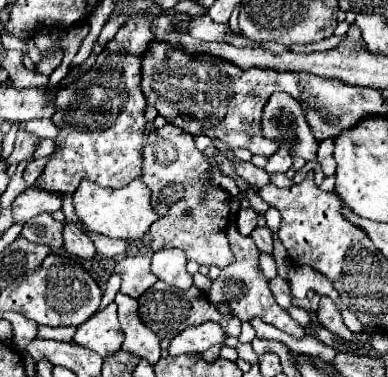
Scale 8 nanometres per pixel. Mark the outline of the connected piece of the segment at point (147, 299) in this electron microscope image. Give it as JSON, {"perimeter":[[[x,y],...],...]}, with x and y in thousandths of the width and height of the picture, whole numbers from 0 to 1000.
{"perimeter":[[[407,743],[397,759],[387,759],[361,790],[356,790],[356,833],[361,849],[407,891],[407,897],[448,897],[454,886],[464,886],[474,870],[485,865],[505,865],[515,854],[531,849],[552,849],[562,859],[588,854],[588,838],[562,833],[562,822],[546,812],[546,801],[536,801],[531,775],[521,775],[515,764],[495,759],[485,769],[454,769],[454,759],[433,759],[428,748]]]}

